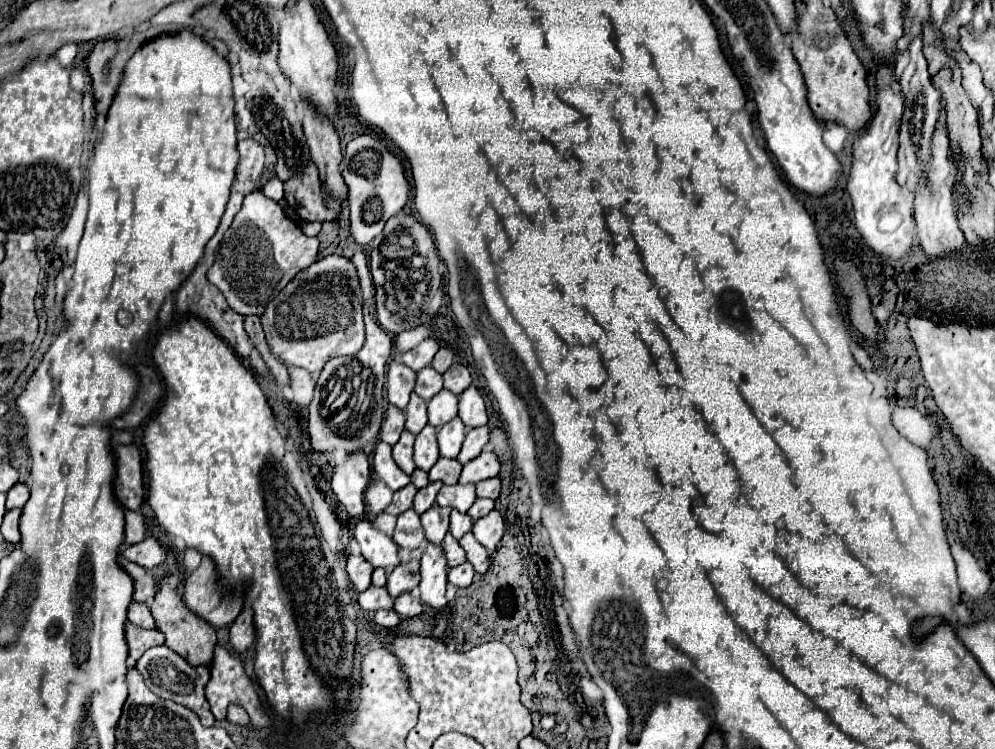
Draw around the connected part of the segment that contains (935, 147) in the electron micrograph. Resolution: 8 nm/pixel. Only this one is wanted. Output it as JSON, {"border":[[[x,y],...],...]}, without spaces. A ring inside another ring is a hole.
{"border":[[[940,111],[940,119],[930,145],[930,163],[928,163],[926,183],[916,187],[914,191],[914,217],[918,225],[918,241],[922,249],[928,253],[928,257],[940,257],[944,253],[950,253],[966,241],[964,233],[958,227],[954,205],[952,205],[952,187],[950,187],[952,167],[948,161],[948,147],[950,143],[948,143],[948,131],[946,131],[946,111]]]}

